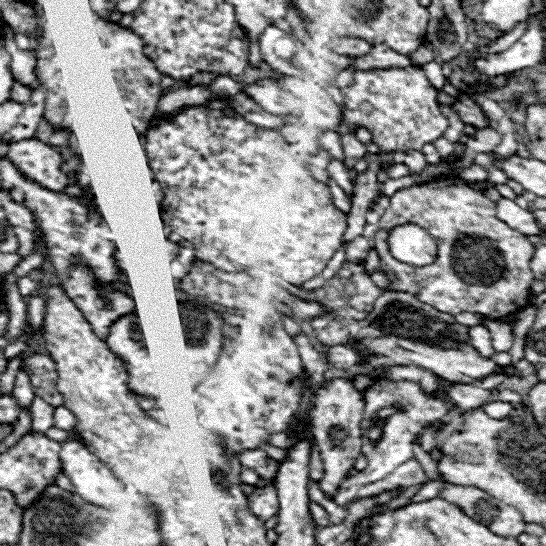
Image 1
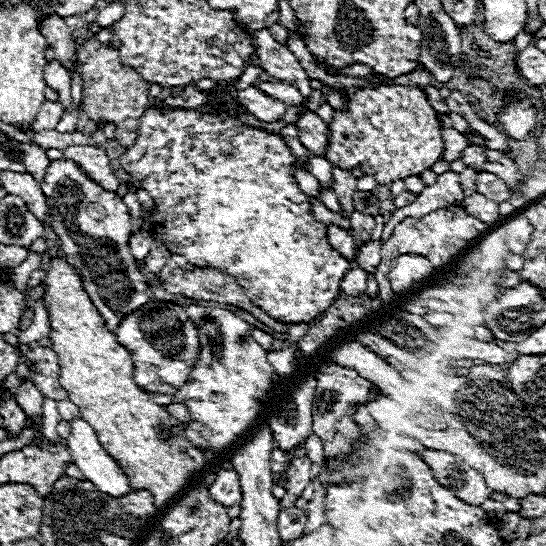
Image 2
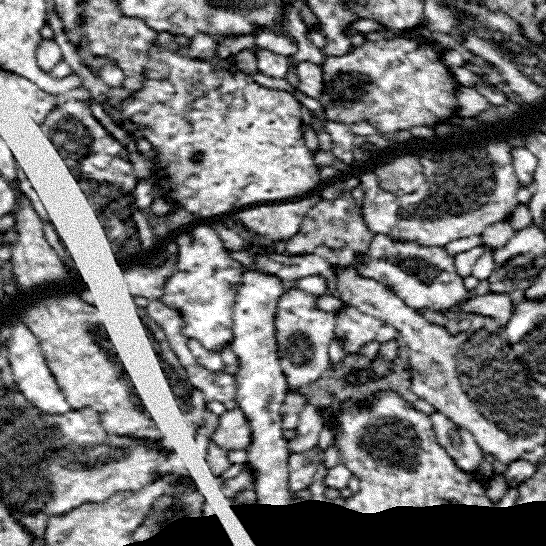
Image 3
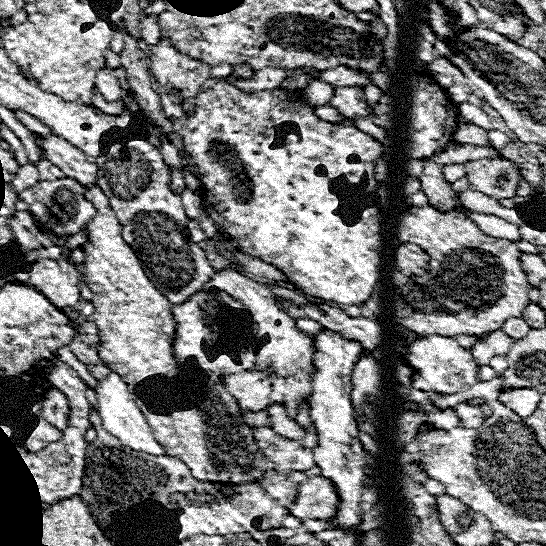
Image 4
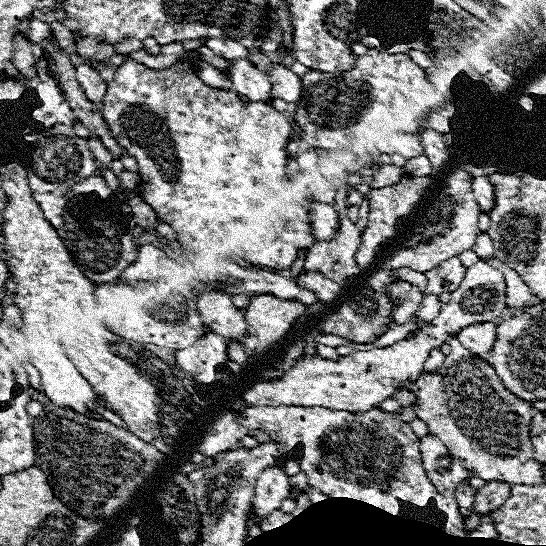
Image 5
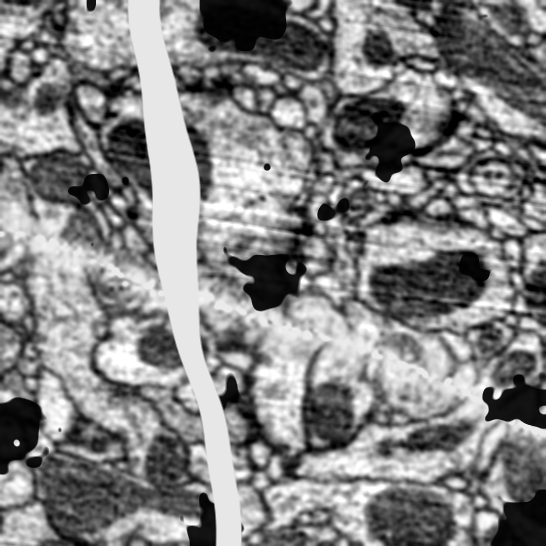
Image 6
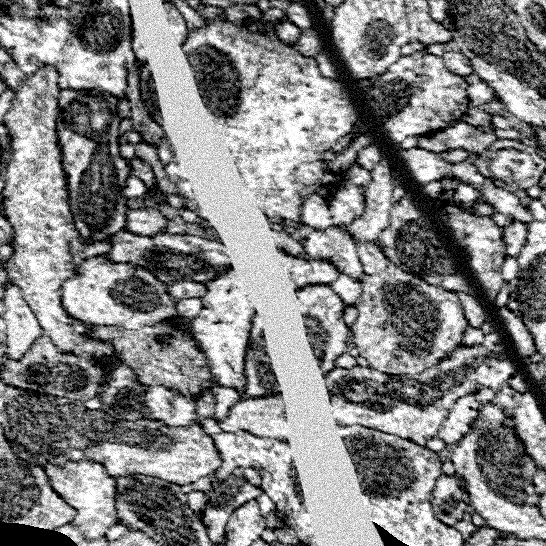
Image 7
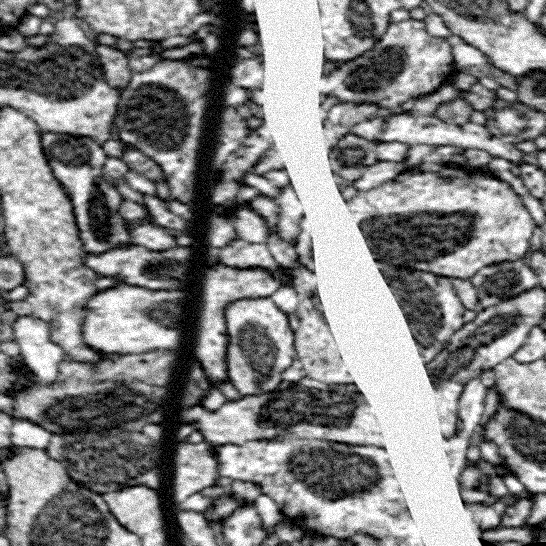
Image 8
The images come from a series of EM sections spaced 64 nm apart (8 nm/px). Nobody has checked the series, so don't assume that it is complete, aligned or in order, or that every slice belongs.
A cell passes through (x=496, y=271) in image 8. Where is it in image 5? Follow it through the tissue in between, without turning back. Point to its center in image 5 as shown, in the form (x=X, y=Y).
(x=445, y=279)

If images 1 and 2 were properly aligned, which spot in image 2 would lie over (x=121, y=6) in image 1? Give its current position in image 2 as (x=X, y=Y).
(x=108, y=18)

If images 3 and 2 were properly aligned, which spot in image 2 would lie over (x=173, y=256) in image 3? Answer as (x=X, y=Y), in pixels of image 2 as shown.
(x=193, y=348)

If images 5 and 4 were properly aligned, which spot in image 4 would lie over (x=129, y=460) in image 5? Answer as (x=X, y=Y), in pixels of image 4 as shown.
(x=167, y=482)

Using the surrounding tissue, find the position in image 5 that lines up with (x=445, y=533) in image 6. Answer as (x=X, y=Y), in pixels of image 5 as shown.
(x=392, y=465)

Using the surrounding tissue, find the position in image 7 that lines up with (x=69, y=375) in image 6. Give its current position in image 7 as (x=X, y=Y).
(x=42, y=306)

